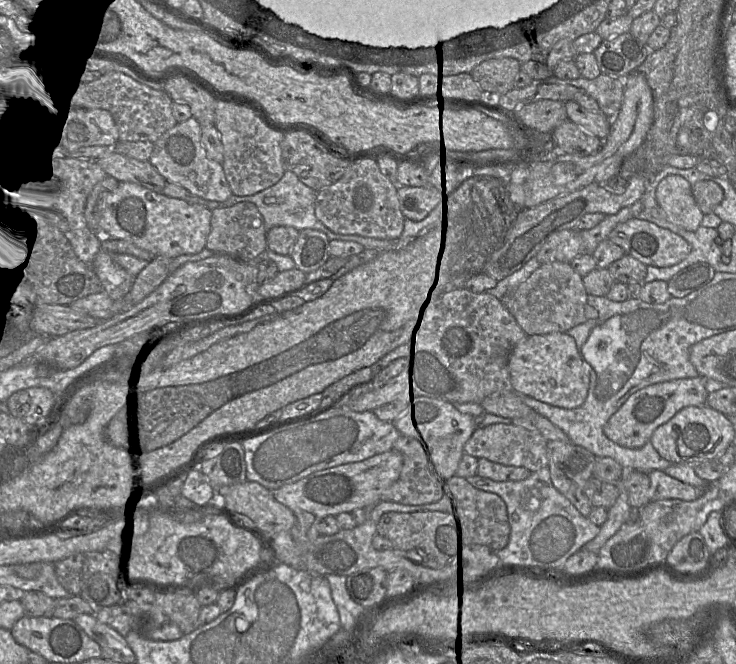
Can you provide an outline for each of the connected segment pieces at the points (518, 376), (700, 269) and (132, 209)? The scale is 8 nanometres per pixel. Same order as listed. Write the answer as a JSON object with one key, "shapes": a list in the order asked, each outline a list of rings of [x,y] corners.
{"shapes":[[[[566,332],[526,335],[511,351],[508,368],[513,390],[519,395],[565,409],[577,408],[587,398],[588,365],[583,361],[574,338]]],[[[695,263],[680,270],[668,282],[668,292],[673,297],[682,298],[699,287],[709,283],[716,271],[707,263]]],[[[119,182],[118,187],[105,192],[99,200],[99,233],[102,237],[125,240],[151,252],[154,256],[170,259],[180,255],[196,254],[206,247],[211,231],[212,211],[200,204],[156,193],[132,182]]]]}

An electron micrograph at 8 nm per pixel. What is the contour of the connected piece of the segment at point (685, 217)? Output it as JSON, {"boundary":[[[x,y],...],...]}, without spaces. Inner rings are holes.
{"boundary":[[[668,175],[657,187],[656,200],[670,222],[687,231],[696,231],[704,214],[696,203],[691,187],[684,177]]]}

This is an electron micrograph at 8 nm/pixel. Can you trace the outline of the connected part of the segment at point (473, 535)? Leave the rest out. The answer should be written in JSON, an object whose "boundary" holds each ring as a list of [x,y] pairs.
{"boundary":[[[456,474],[443,477],[438,489],[438,500],[447,512],[458,523],[471,542],[489,546],[493,550],[501,550],[508,544],[510,525],[504,501],[496,494],[477,489],[470,479]]]}

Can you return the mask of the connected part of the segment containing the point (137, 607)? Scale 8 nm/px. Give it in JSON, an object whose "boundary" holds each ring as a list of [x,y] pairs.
{"boundary":[[[121,598],[117,604],[126,607],[131,629],[144,638],[172,641],[185,635],[155,603]]]}

